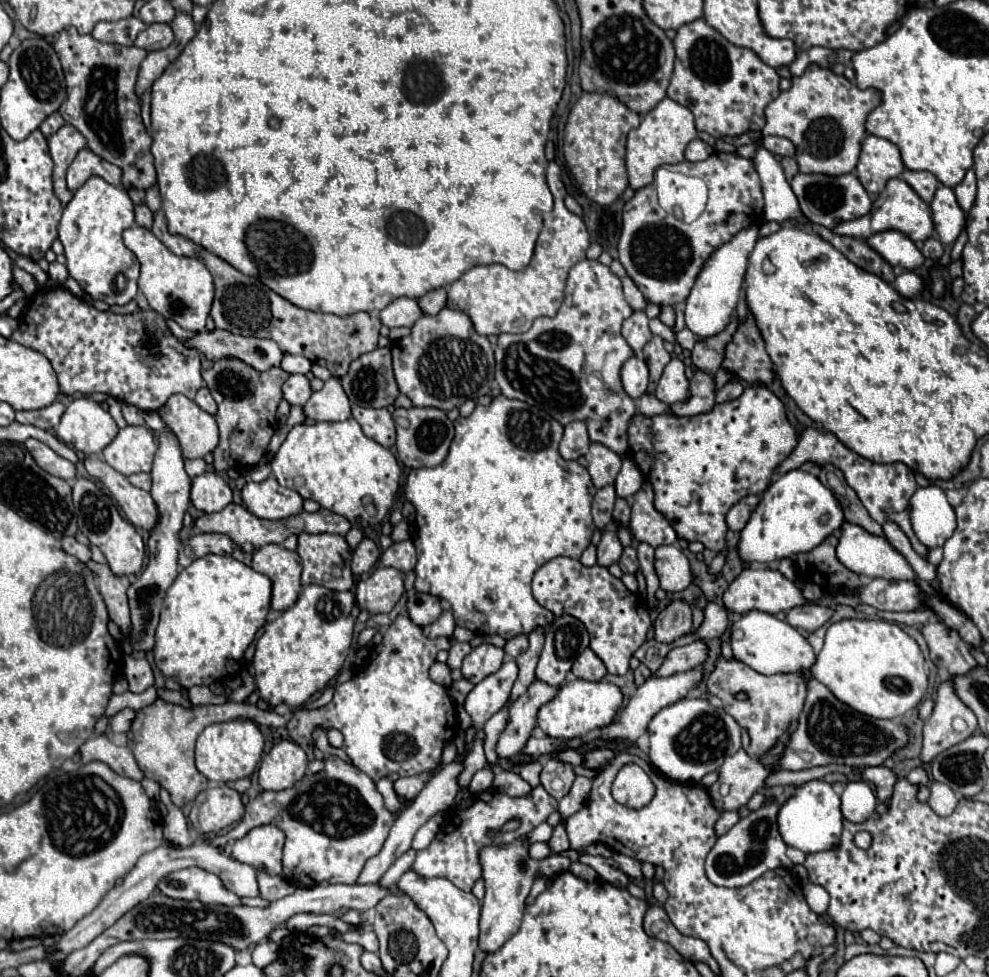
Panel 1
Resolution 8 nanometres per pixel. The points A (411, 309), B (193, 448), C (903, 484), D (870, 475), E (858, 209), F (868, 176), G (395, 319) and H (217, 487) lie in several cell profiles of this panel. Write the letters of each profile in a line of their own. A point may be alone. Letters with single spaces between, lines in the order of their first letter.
A G
B
C D
E
F
H

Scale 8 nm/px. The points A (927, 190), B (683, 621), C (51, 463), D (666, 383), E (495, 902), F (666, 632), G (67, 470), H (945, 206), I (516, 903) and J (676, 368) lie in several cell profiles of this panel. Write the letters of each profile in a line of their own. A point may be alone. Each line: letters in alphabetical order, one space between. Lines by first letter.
A
B F
C G
D J
E I
H

